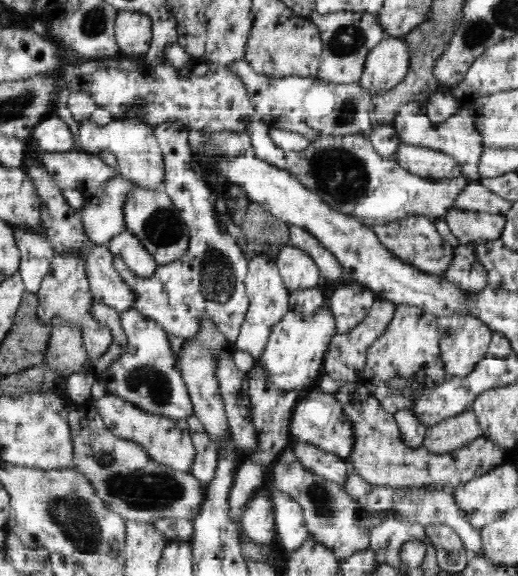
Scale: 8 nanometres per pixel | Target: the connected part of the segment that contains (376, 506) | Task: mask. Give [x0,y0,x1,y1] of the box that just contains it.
[345,467,481,556]

